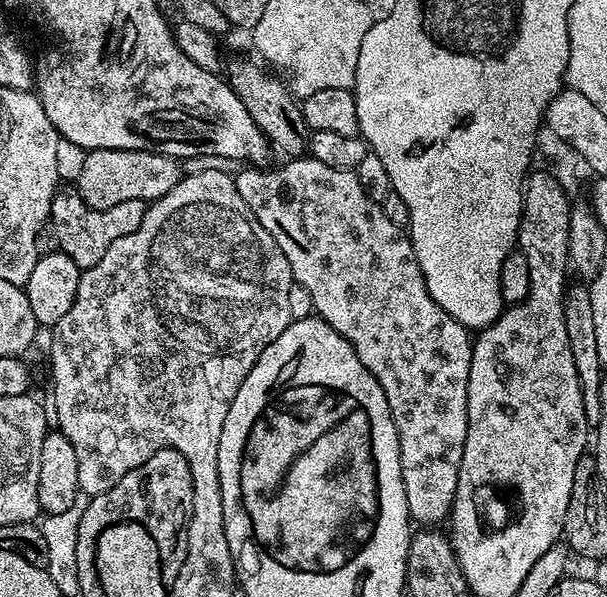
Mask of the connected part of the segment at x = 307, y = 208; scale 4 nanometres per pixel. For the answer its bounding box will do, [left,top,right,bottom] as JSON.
[235,155,473,527]

